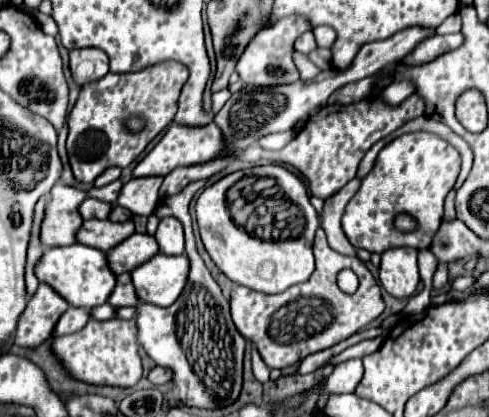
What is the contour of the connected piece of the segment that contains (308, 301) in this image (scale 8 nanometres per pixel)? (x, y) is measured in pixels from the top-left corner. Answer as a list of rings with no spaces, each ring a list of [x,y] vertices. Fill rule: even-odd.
[[[322,229],[316,231],[314,255],[316,271],[312,273],[312,277],[306,283],[290,287],[284,293],[268,295],[242,285],[234,285],[232,289],[232,321],[246,339],[256,343],[262,359],[270,369],[284,369],[298,363],[310,353],[322,351],[348,339],[384,311],[384,299],[372,273],[362,265],[358,257],[344,257],[332,251]],[[342,269],[352,269],[360,279],[360,287],[354,295],[340,291],[340,287],[336,285],[336,275]]]

